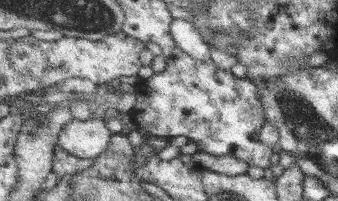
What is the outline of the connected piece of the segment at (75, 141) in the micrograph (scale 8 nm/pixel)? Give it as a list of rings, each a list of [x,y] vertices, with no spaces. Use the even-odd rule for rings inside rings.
[[[73,118],[59,134],[57,144],[78,158],[95,159],[106,150],[112,132],[106,128],[106,118],[87,120]]]

